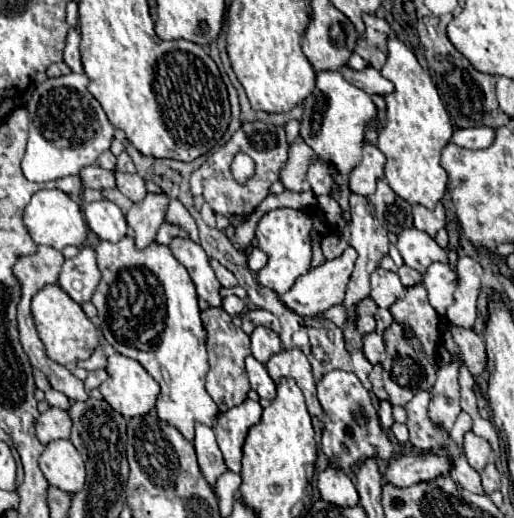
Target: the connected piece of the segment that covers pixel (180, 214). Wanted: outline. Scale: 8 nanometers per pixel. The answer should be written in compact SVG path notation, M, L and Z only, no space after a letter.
M173 199L171 203L169 203L169 209L167 209L167 219L165 219L167 223L171 223L171 225L177 225L177 227L181 227L193 241L199 241L199 235L197 235L197 225L195 225L195 221L193 221L193 217L189 215L189 211L177 201L177 199Z

